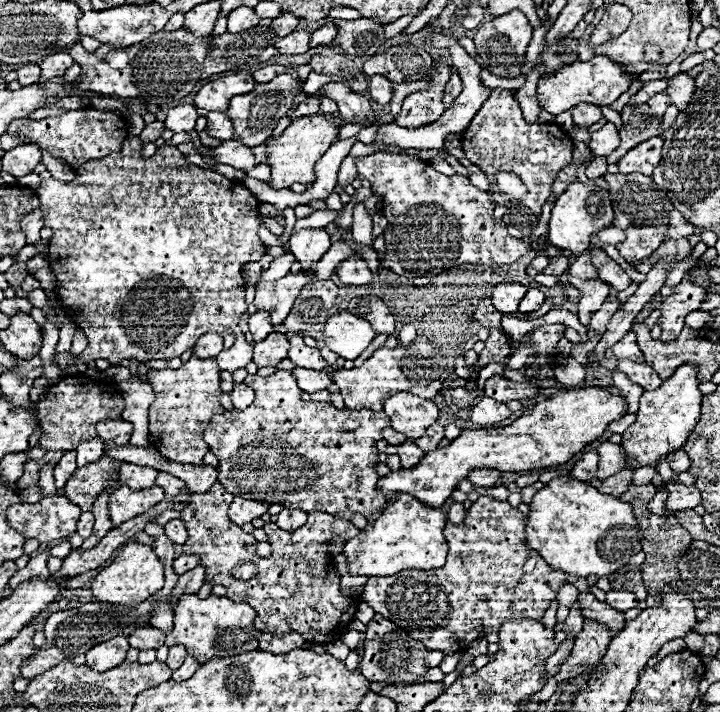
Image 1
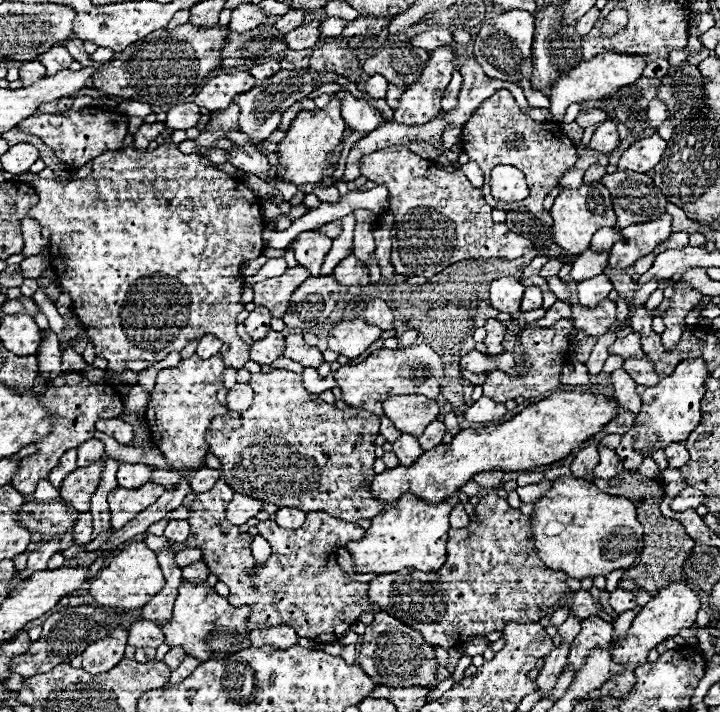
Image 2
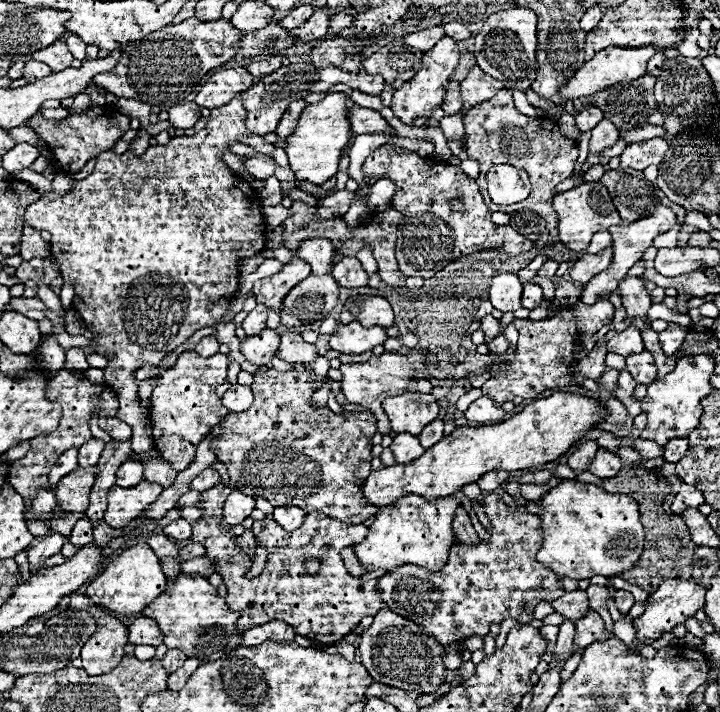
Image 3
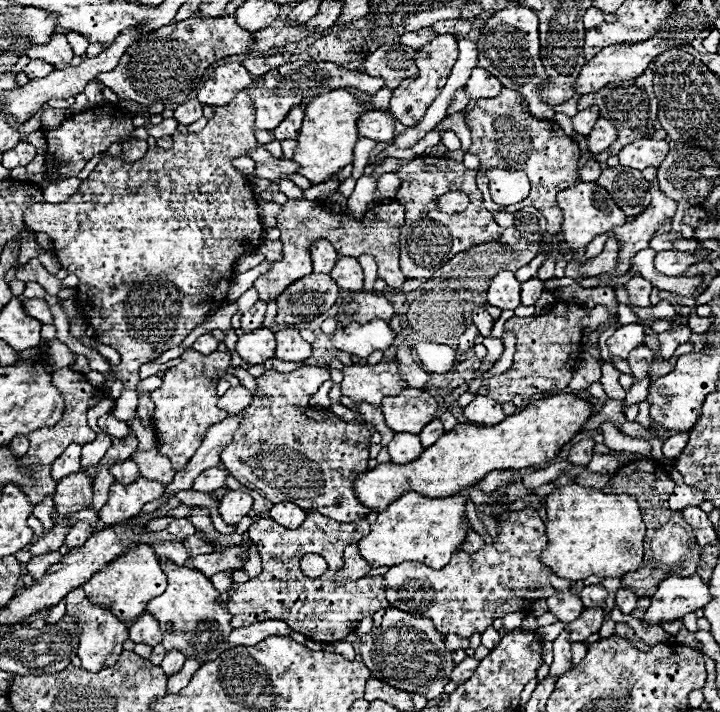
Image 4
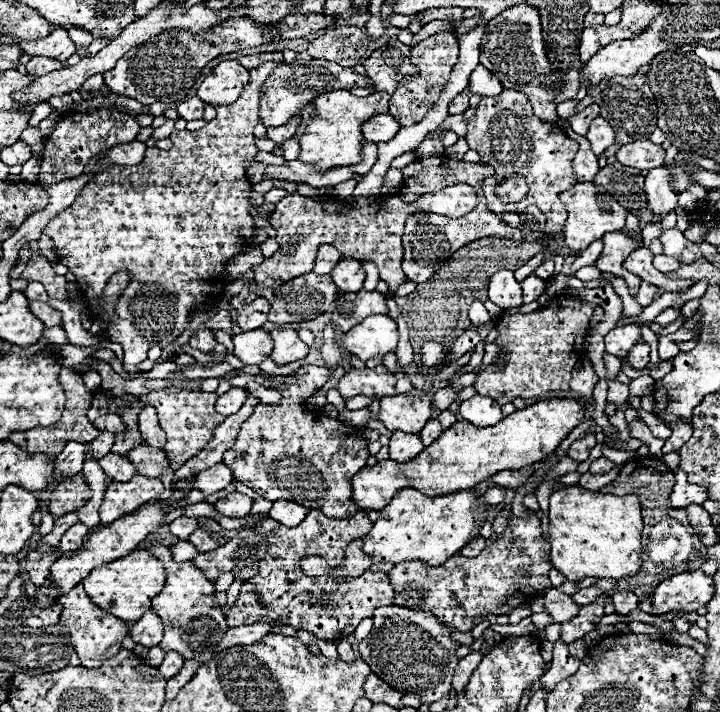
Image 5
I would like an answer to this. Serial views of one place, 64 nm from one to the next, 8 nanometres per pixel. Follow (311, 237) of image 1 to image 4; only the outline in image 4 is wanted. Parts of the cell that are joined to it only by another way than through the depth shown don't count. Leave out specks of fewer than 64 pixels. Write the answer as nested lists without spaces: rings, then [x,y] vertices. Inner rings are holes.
[[[324,240],[312,244],[310,256],[314,264],[314,274],[330,274],[330,270],[338,260],[338,252],[332,248],[330,242],[324,242]]]

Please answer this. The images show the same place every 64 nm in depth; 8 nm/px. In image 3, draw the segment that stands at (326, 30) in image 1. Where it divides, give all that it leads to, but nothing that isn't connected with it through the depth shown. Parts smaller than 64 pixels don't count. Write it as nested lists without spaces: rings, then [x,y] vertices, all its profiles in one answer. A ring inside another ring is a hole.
[[[334,14],[330,18],[330,28],[328,28],[328,34],[340,34],[342,30],[346,30],[350,24],[352,24],[354,16],[346,16],[346,14]]]

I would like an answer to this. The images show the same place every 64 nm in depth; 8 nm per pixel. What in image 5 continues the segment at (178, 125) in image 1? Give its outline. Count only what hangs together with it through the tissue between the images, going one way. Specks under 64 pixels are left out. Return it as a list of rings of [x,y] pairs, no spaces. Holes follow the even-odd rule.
[[[194,96],[194,98],[178,104],[176,112],[178,112],[178,116],[184,118],[186,122],[190,122],[190,120],[200,120],[200,118],[202,118],[202,112],[204,112],[204,102]]]

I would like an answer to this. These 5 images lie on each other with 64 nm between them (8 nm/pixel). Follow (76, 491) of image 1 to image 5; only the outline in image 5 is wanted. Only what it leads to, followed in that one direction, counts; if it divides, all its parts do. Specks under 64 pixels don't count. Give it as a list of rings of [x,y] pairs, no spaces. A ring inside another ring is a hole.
[[[76,474],[58,484],[58,488],[50,494],[48,508],[58,518],[80,510],[90,498],[92,498],[92,490],[86,478],[82,474]]]

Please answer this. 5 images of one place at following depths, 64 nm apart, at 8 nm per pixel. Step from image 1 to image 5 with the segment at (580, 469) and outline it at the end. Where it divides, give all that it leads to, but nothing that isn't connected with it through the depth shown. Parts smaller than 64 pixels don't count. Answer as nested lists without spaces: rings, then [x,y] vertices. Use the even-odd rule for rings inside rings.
[[[588,434],[588,436],[576,440],[576,442],[570,446],[568,456],[570,456],[572,460],[576,460],[576,462],[584,462],[584,460],[588,460],[590,450],[592,450],[596,444],[598,444],[598,442],[596,442],[594,434]]]

